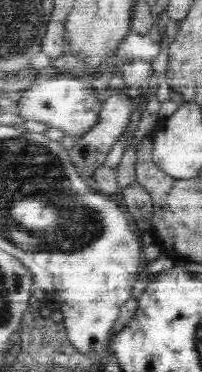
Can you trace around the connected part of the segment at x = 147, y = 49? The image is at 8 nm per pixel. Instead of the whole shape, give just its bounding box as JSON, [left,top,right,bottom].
[115,28,164,63]

